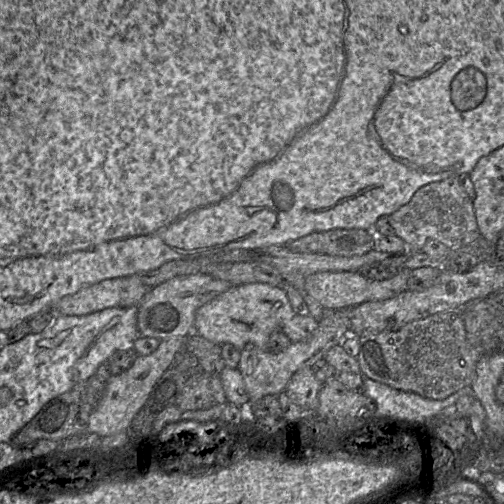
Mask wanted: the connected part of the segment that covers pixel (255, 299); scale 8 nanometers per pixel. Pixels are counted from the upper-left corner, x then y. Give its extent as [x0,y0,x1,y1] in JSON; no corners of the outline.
[195,283,296,350]

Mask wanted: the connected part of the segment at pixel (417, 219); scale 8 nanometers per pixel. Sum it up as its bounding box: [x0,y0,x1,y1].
[390,176,481,252]

